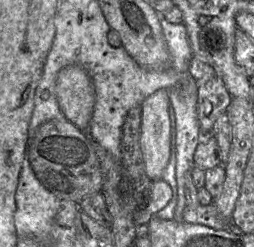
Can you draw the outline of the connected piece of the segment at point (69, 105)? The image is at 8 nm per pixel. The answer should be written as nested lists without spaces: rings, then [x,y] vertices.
[[[77,65],[62,68],[57,75],[55,92],[64,116],[87,133],[94,110],[95,91],[86,71]]]

